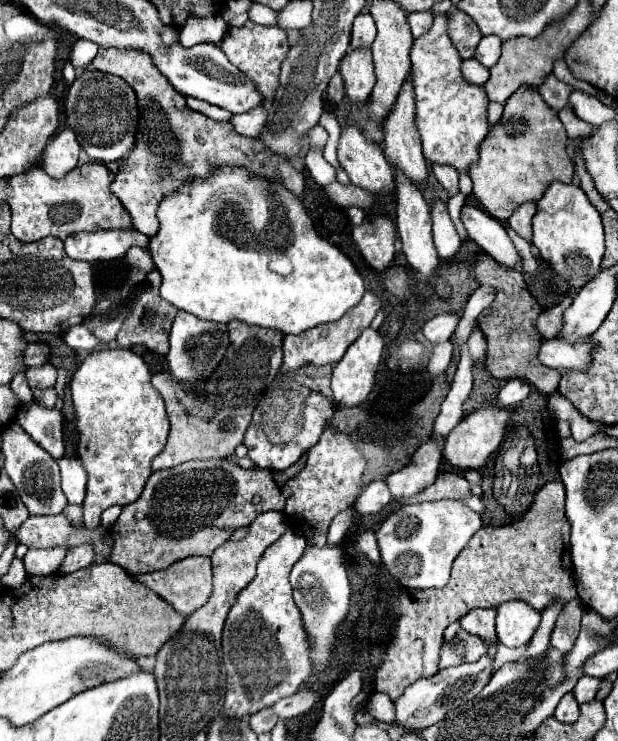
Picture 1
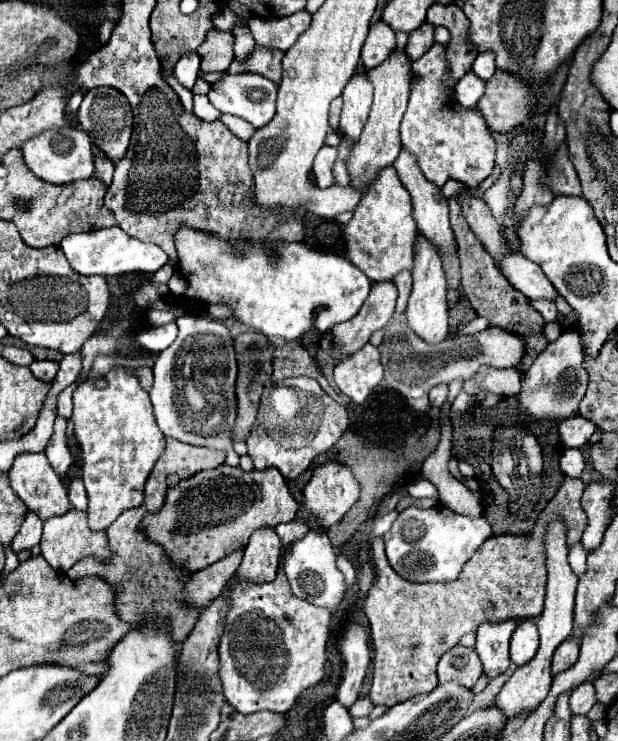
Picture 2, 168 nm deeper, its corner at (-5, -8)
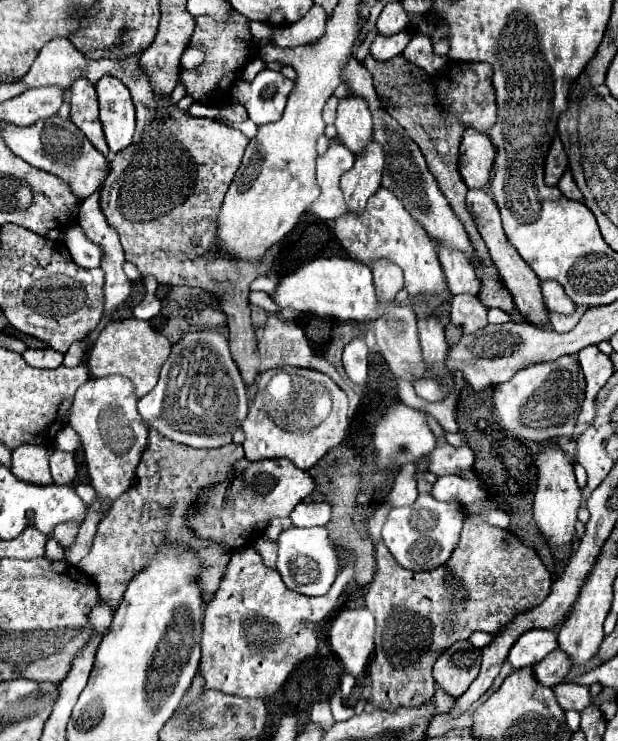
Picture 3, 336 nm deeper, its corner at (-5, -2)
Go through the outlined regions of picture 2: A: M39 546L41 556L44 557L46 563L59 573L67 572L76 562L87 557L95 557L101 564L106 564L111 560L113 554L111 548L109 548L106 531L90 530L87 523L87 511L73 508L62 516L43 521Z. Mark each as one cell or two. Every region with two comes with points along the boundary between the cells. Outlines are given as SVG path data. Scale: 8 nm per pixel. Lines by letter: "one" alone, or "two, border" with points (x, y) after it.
A: one

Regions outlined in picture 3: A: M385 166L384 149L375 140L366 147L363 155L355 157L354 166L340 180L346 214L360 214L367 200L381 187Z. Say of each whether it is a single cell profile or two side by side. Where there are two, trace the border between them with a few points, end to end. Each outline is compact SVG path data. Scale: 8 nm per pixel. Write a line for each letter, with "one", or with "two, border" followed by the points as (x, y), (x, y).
A: one

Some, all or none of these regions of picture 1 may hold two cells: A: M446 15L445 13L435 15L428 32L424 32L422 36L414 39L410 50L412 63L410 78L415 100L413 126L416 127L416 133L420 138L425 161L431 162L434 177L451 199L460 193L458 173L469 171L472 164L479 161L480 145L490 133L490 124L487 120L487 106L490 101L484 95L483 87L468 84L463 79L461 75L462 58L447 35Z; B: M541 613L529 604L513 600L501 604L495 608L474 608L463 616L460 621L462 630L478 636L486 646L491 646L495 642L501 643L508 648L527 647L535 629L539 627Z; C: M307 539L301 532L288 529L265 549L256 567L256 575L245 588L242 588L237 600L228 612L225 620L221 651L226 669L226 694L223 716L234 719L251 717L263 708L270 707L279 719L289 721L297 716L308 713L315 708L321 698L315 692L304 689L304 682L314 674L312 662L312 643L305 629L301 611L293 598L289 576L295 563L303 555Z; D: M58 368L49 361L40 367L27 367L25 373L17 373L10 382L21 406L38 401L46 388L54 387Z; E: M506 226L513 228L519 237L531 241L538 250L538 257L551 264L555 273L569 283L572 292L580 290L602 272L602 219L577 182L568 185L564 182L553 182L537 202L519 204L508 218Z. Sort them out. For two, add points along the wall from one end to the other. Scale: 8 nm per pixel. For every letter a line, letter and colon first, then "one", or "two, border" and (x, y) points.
A: two, border (432, 165), (437, 163), (447, 164), (458, 172)
B: two, border (497, 609), (495, 633), (498, 641)
C: two, border (302, 688), (290, 695), (281, 697), (270, 707)
D: two, border (24, 373), (23, 376), (34, 400)
E: two, border (537, 202), (534, 216), (531, 219), (531, 240)

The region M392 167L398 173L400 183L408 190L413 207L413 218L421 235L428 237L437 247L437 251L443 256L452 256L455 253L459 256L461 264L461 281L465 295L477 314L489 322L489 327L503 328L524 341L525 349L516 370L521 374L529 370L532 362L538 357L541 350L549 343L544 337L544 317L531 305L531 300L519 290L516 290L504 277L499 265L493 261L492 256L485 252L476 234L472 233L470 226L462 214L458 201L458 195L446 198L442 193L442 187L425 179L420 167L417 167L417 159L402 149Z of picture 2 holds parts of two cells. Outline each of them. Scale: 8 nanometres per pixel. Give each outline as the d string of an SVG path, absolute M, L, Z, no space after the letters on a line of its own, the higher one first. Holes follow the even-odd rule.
M402 149L392 167L398 173L400 183L408 190L413 207L413 218L421 235L428 237L437 247L437 251L443 256L452 256L457 253L457 242L449 224L449 199L442 193L442 187L425 179L420 167L417 167L417 159Z
M458 195L449 198L449 224L457 242L457 255L461 264L461 281L465 295L477 314L489 322L489 327L503 328L516 336L520 336L524 341L525 349L516 370L521 374L529 370L532 362L538 357L541 350L549 343L544 337L543 326L544 317L531 305L531 300L519 290L516 290L504 277L499 265L493 261L492 256L485 252L484 245L481 244L476 234L472 233L470 226L462 214L462 209L458 201Z

